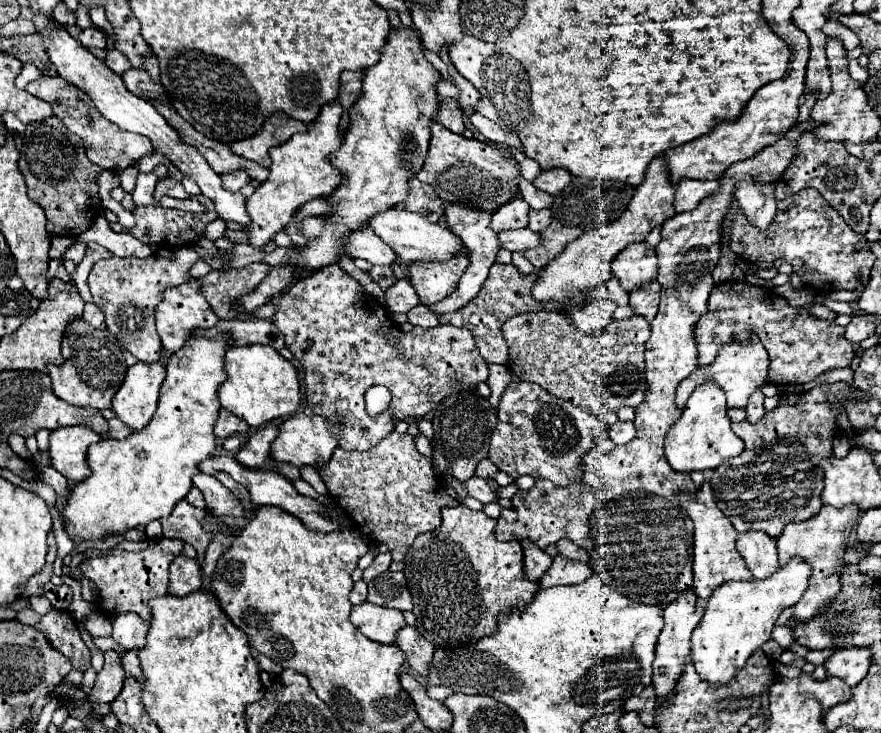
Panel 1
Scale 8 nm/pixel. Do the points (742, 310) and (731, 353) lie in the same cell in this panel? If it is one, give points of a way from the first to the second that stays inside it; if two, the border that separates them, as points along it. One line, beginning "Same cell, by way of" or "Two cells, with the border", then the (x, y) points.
Two cells, with the border (700, 366), (704, 367), (713, 363), (719, 349), (723, 345), (734, 342), (745, 344), (752, 334), (757, 335), (763, 347), (769, 352), (770, 364)

